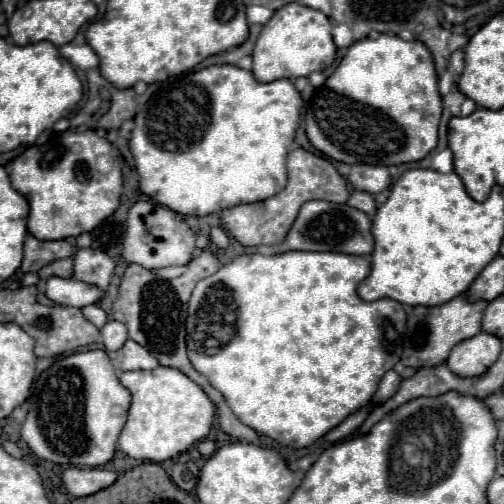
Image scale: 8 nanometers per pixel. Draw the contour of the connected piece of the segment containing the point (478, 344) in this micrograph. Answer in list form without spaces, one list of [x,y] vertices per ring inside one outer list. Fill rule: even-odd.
[[[478,333],[458,343],[446,361],[446,367],[458,377],[482,375],[500,355],[500,339],[488,333]]]

